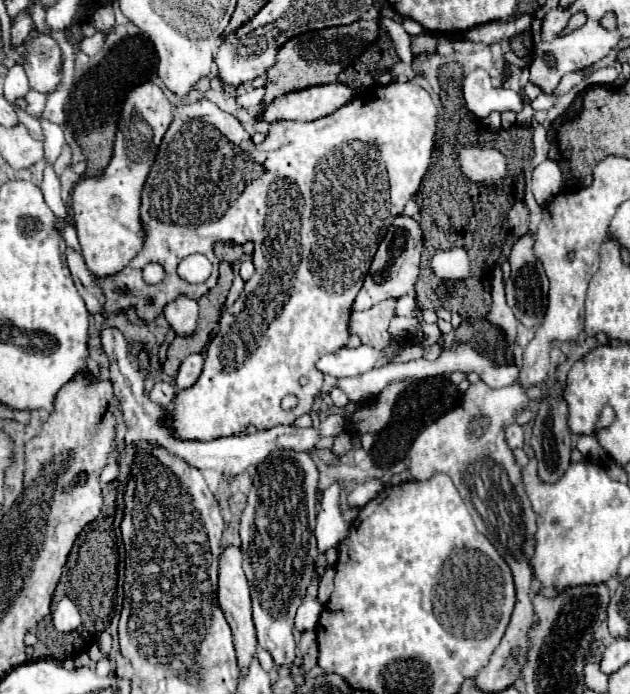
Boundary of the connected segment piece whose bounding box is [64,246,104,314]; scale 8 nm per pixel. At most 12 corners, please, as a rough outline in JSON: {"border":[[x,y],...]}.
{"border":[[64,248],[78,294],[88,312],[104,312],[98,284],[80,252]]}

